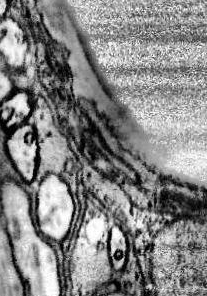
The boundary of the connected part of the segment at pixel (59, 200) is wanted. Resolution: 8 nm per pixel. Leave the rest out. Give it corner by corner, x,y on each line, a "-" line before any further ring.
47,174
37,190
37,226
45,238
61,242
73,220
73,198
67,182
57,174

